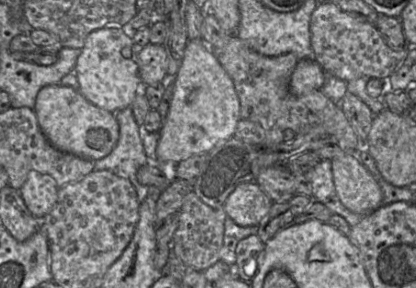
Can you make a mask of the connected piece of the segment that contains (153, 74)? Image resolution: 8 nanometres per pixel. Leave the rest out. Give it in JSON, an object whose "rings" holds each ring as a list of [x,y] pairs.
{"rings":[[[149,43],[137,54],[139,75],[144,87],[166,79],[167,55],[163,45]]]}

